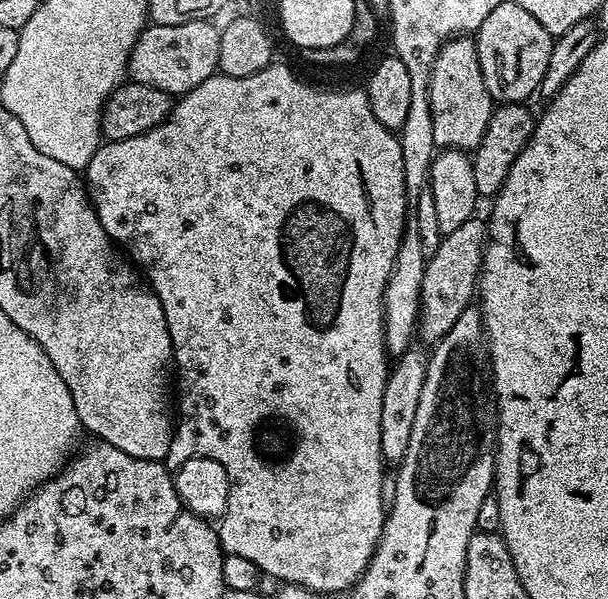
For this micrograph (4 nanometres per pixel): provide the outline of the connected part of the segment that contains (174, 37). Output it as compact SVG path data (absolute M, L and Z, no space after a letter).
M211 20L173 25L149 24L138 35L138 43L134 43L134 51L130 51L127 76L138 83L146 83L146 87L158 87L158 91L166 91L173 95L183 95L198 87L198 83L213 77L220 67L218 63L220 29L212 24Z

